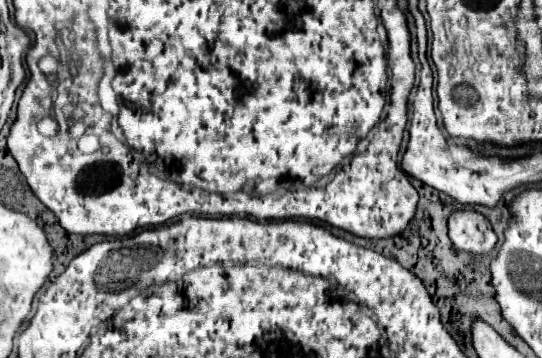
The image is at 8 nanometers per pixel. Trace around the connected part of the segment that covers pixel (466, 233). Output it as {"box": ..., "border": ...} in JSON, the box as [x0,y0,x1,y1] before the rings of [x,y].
{"box":[448,210,496,256],"border":[[[458,210],[448,218],[448,236],[456,250],[474,256],[486,256],[496,246],[496,234],[490,222],[474,210]]]}

